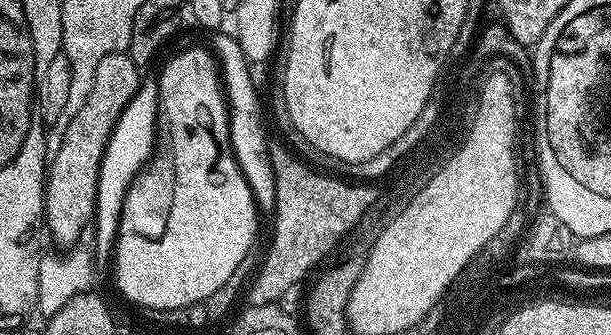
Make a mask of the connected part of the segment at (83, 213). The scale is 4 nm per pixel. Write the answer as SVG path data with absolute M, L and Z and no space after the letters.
M114 51L106 55L101 65L97 65L89 97L85 97L81 109L77 109L61 137L61 149L50 156L45 172L43 214L46 234L51 234L63 246L60 248L74 248L82 240L79 238L83 230L92 226L103 154L125 105L129 105L133 93L137 93L141 82L139 71L140 64L132 61L127 51Z

